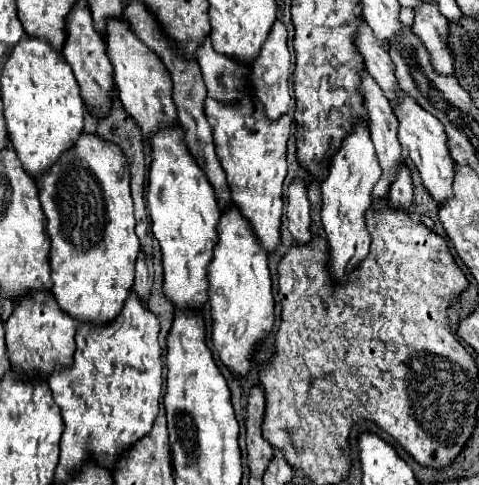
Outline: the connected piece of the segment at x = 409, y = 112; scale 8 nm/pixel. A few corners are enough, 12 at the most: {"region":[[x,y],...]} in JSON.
{"region":[[402,89],[398,141],[440,205],[454,161],[444,125]]}

